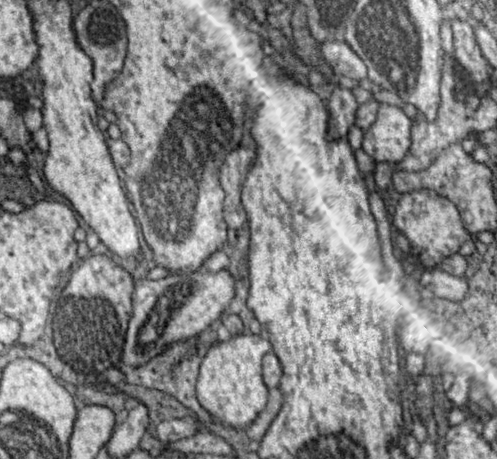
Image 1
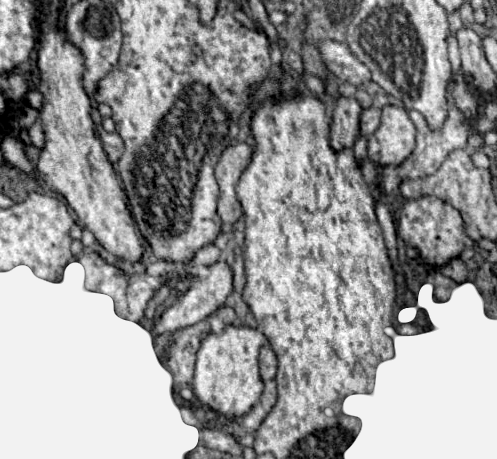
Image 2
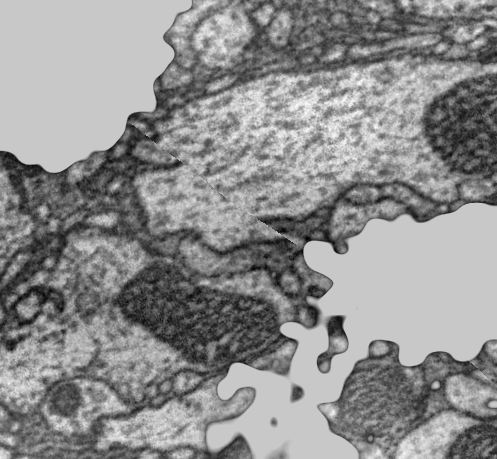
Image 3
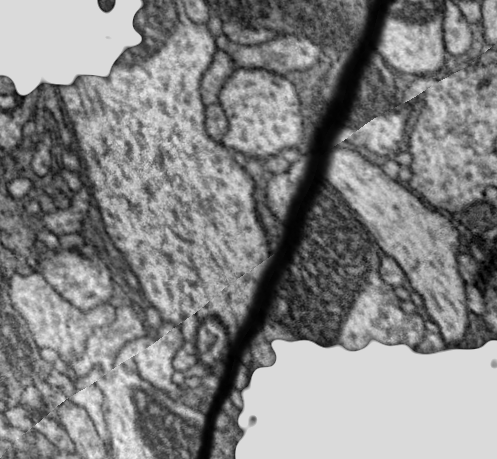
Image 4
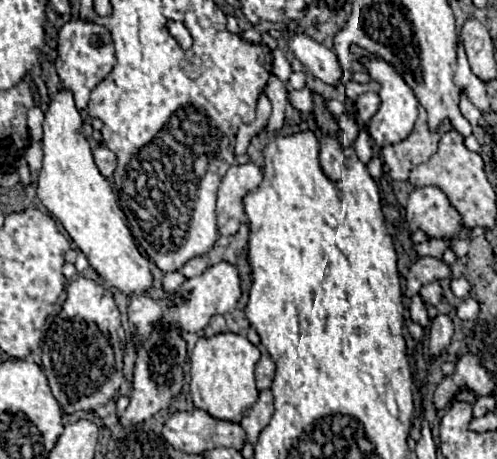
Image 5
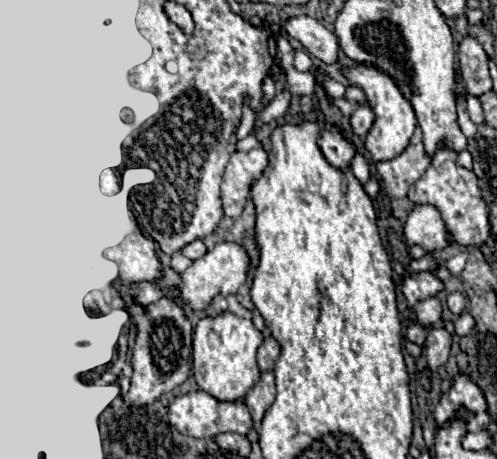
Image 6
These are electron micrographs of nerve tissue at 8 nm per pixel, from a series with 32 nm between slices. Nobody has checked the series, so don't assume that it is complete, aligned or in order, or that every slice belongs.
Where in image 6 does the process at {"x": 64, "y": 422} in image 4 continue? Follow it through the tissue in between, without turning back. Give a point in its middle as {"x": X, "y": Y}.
{"x": 475, "y": 63}

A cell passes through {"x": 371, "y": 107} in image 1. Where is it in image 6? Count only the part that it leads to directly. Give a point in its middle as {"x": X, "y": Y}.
{"x": 362, "y": 121}

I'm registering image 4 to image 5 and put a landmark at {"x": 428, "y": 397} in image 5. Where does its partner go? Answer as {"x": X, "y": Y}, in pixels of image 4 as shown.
{"x": 41, "y": 94}

